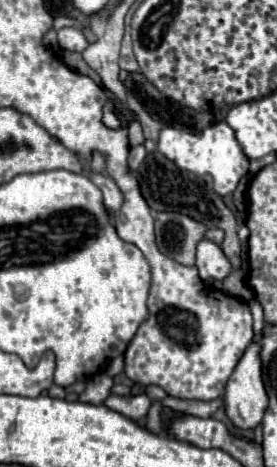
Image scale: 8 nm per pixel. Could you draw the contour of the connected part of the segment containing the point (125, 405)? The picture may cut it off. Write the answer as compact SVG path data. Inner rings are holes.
M110 395L106 399L106 407L122 413L128 419L142 421L150 409L150 399L148 395L130 395L130 397L120 397L120 395Z

